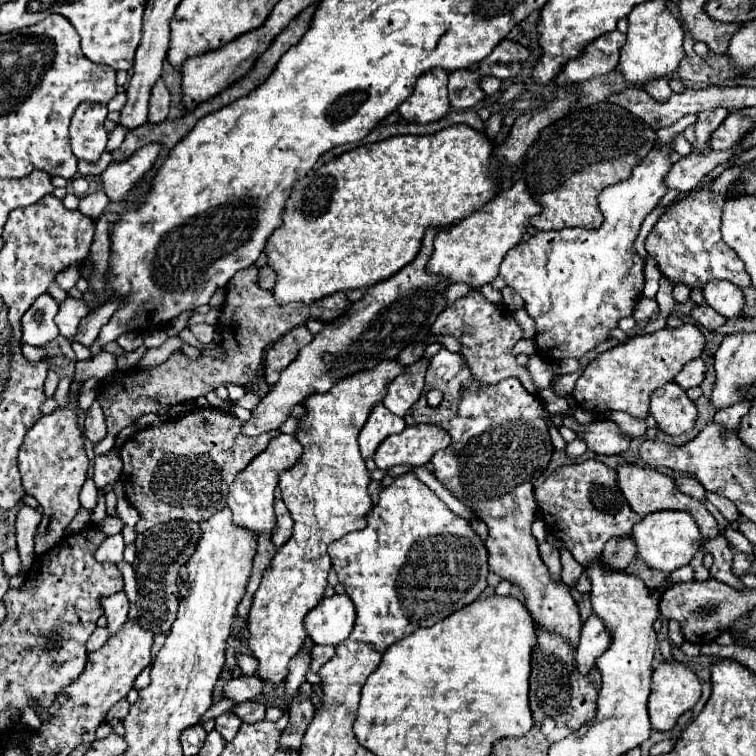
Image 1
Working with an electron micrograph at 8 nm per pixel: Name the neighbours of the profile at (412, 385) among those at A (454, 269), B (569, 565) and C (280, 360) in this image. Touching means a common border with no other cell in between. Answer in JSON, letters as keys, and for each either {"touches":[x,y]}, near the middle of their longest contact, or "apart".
{"A":"apart","B":"apart","C":"apart"}

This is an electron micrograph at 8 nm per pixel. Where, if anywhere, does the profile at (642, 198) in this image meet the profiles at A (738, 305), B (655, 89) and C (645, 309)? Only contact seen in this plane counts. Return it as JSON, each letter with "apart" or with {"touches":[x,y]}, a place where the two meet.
{"A":"apart","B":"apart","C":{"touches":[636,303]}}

